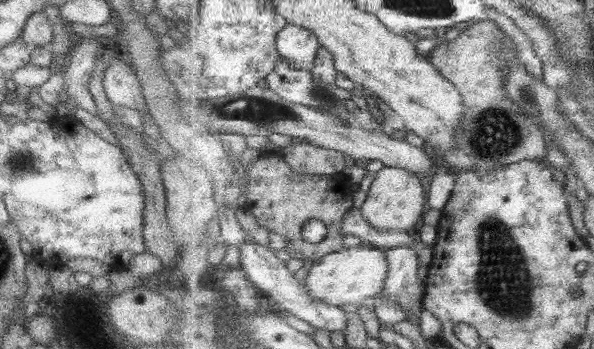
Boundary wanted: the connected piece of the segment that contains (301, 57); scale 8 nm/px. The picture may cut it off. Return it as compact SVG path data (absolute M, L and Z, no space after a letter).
M291 23L277 37L277 46L282 56L292 62L294 69L310 72L315 69L323 47L313 29Z

